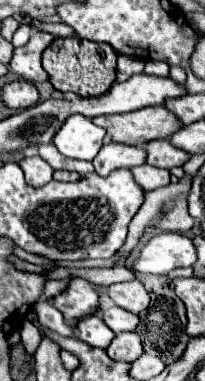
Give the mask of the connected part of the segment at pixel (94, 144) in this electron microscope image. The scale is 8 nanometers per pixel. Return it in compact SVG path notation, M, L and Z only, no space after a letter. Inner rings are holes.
M72 115L56 133L54 145L66 157L92 161L104 145L104 135L106 131L94 125L88 117Z

